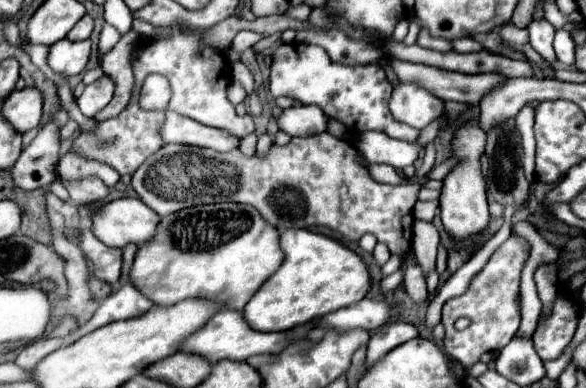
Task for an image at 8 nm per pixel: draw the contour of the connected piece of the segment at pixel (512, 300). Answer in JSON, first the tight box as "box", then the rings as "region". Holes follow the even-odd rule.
{"box":[442,234,530,368],"region":[[[512,234],[488,260],[484,270],[474,276],[466,294],[450,298],[442,308],[442,324],[446,326],[444,350],[454,360],[470,368],[478,362],[484,352],[504,348],[516,334],[520,326],[520,274],[530,256],[530,242],[518,234]],[[458,318],[468,318],[470,326],[456,330],[454,322]]]}

